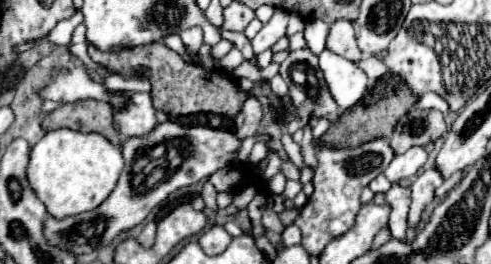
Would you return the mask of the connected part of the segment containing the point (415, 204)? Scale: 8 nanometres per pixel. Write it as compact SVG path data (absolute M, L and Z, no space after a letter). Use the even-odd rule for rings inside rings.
M427 169L423 171L411 185L411 207L407 213L407 227L417 229L421 221L421 213L425 211L427 205L433 203L435 199L435 189L443 183L441 175L437 169Z

